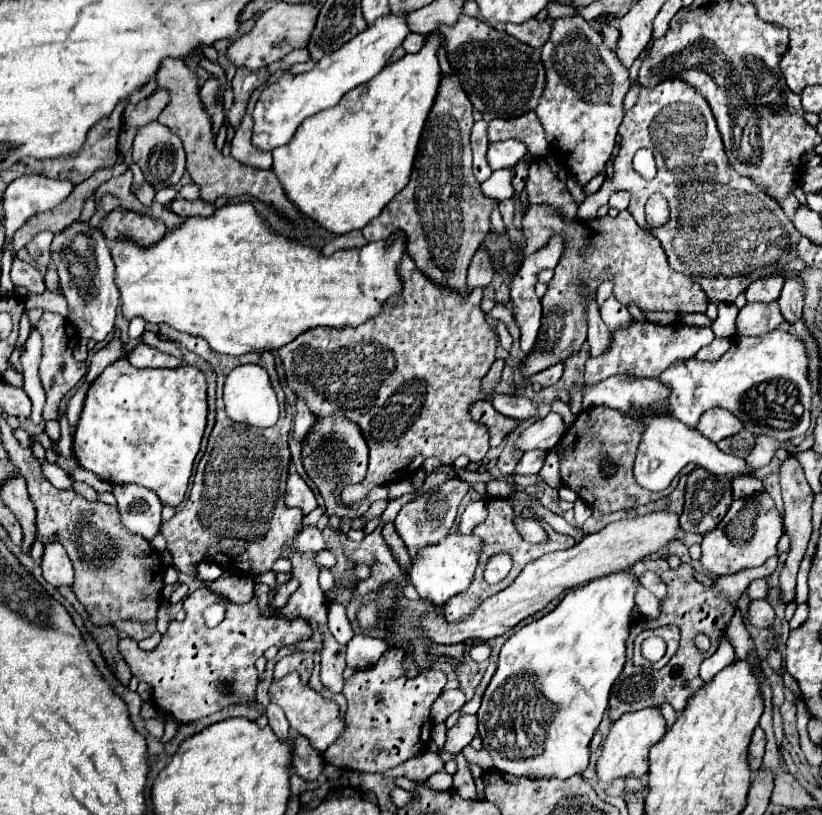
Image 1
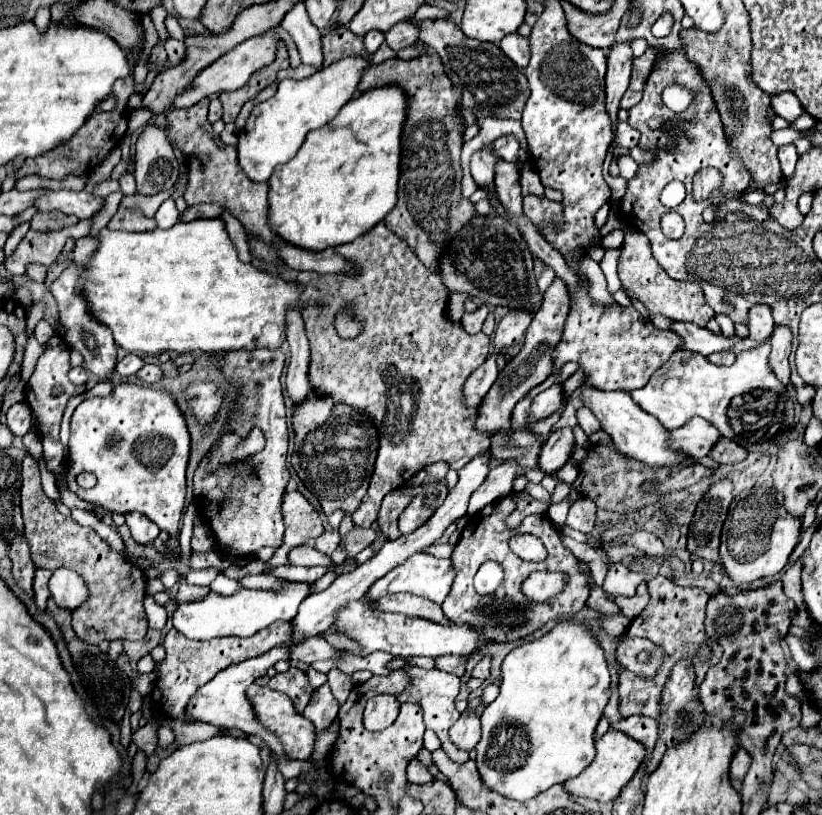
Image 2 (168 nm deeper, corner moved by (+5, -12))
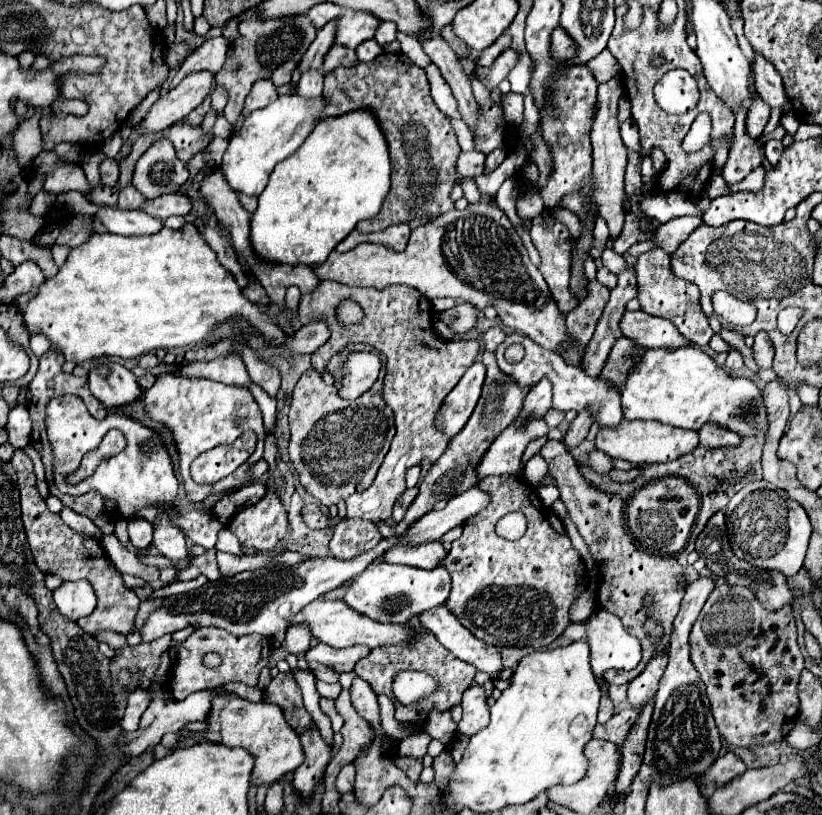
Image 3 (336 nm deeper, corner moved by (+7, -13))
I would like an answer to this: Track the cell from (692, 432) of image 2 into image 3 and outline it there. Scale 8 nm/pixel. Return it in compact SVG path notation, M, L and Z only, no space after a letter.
M623 420L619 428L601 428L595 438L597 450L603 450L607 456L621 458L633 464L655 464L655 462L671 462L687 452L693 452L699 446L697 430L671 428L661 422L645 422L645 420Z

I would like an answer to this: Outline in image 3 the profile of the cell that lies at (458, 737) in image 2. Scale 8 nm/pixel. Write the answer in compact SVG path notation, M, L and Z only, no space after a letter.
M471 686L463 694L463 718L457 724L459 734L463 736L473 736L479 732L485 724L489 724L489 706L487 706L487 696L483 692L483 686Z

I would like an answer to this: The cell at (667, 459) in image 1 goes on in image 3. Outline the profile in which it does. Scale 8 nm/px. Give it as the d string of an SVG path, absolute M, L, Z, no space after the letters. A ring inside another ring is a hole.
M511 334L505 338L505 342L497 348L495 352L499 368L513 376L519 384L529 384L535 386L541 376L547 376L553 382L553 408L557 410L575 410L581 412L583 408L591 408L591 416L595 416L595 424L599 428L617 428L623 422L623 408L621 408L621 400L619 400L619 388L611 388L611 384L607 384L605 380L599 378L589 378L579 366L569 366L563 362L563 358L555 352L547 352L545 348L539 348L539 344L535 344L533 340L529 340L527 336L521 334ZM521 342L525 348L525 358L519 364L509 364L505 360L505 350L515 344Z

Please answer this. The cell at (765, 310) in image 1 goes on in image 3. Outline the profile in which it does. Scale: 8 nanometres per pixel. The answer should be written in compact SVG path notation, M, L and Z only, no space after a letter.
M625 312L621 318L621 330L625 338L635 340L643 348L685 348L691 346L691 342L677 332L675 324L671 324L665 318L649 316L647 312Z

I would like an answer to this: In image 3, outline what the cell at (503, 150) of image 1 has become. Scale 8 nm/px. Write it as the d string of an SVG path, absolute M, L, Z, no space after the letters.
M471 150L471 152L461 152L459 160L457 160L457 174L459 176L469 176L475 178L479 174L483 174L485 168L485 154Z

